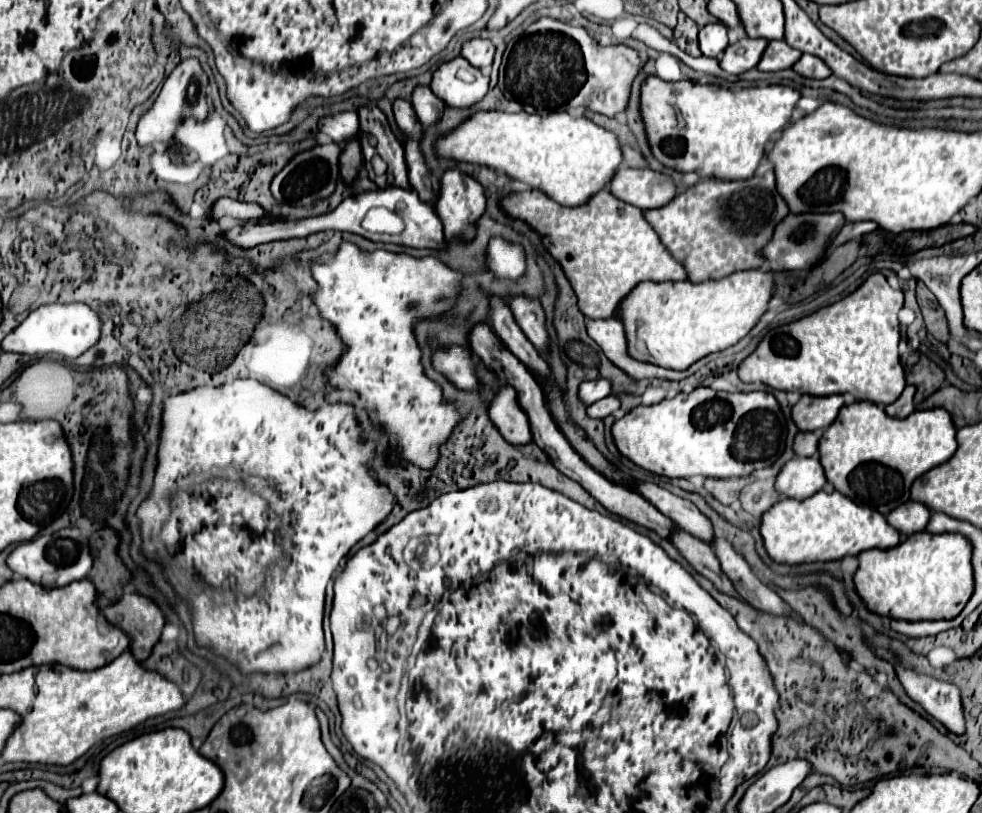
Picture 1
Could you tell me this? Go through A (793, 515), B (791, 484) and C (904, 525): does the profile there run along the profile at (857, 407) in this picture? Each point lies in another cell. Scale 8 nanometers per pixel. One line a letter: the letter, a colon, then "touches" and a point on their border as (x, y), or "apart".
A: touches (857, 503)
B: touches (824, 470)
C: touches (898, 506)

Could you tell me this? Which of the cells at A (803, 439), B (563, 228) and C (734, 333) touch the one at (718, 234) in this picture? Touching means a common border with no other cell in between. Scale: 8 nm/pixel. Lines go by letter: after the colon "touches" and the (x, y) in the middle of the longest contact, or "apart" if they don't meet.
A: apart
B: touches (665, 245)
C: touches (727, 275)

